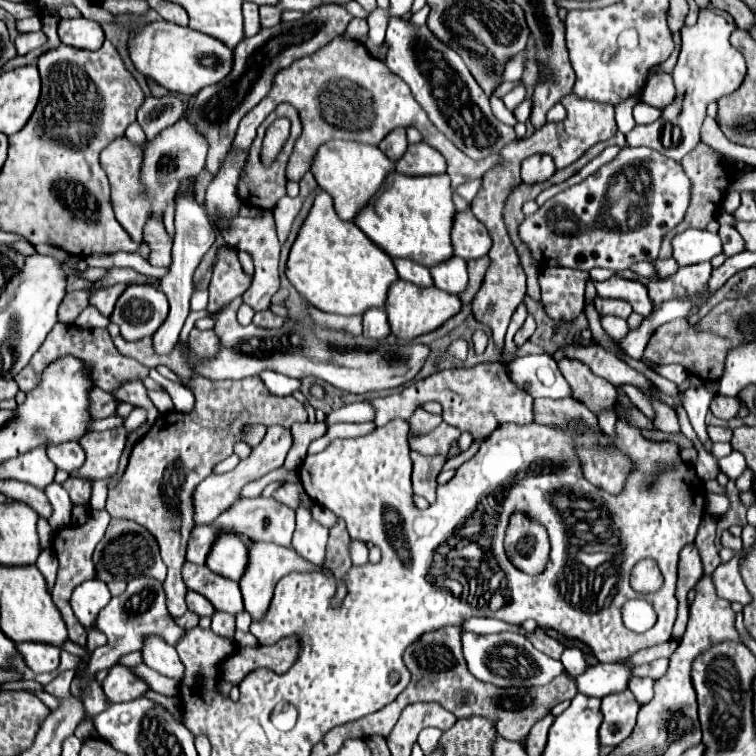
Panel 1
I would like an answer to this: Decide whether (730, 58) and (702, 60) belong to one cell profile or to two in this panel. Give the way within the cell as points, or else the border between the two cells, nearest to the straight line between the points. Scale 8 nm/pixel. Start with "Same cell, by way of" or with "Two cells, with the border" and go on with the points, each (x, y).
Same cell, by way of (716, 55)

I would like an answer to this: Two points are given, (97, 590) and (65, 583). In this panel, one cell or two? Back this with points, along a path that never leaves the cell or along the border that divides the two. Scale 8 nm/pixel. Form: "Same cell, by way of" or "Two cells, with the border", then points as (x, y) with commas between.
Two cells, with the border (87, 629), (74, 616), (74, 611), (70, 606), (70, 598), (76, 586), (88, 580), (93, 580), (96, 577)

